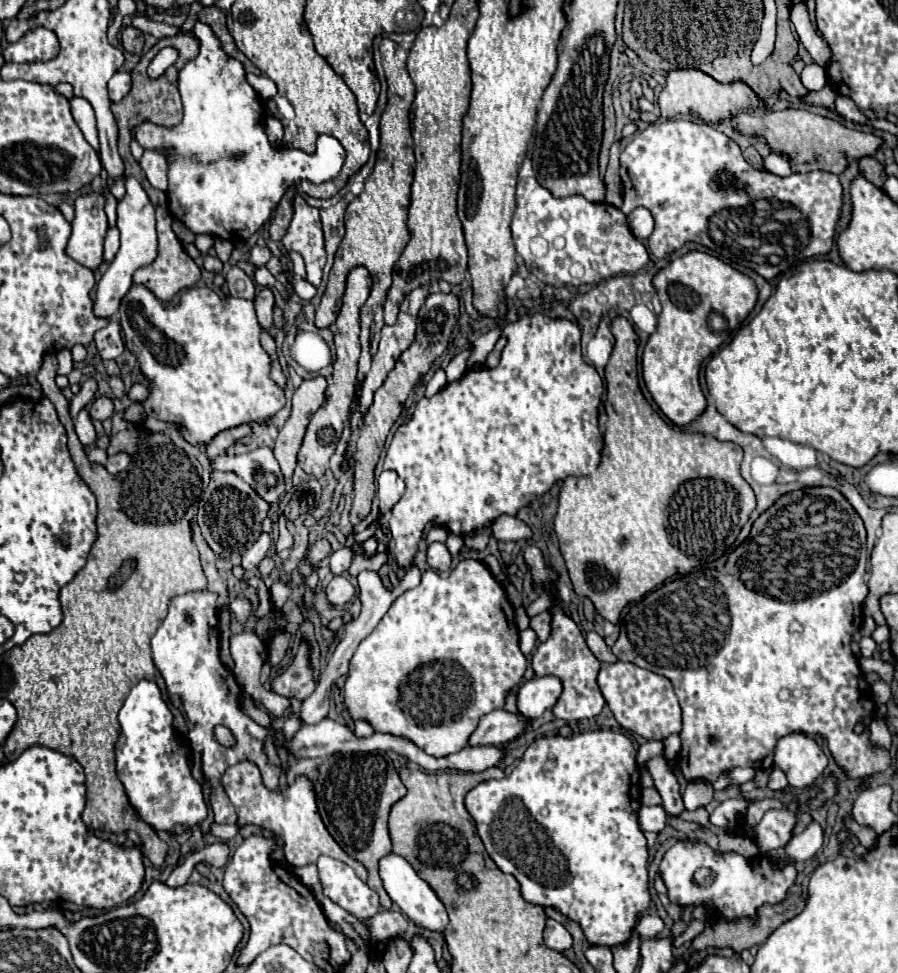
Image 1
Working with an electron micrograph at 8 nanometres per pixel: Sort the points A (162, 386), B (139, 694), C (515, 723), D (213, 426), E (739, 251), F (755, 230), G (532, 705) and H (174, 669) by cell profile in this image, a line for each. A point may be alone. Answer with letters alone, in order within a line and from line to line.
A D
B
C
E F
G
H

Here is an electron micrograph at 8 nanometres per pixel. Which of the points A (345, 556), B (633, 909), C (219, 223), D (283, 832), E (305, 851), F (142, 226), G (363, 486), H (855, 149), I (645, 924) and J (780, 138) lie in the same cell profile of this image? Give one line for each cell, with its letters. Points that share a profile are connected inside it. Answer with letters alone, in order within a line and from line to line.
A
B
C
D E
F
G
H J
I

